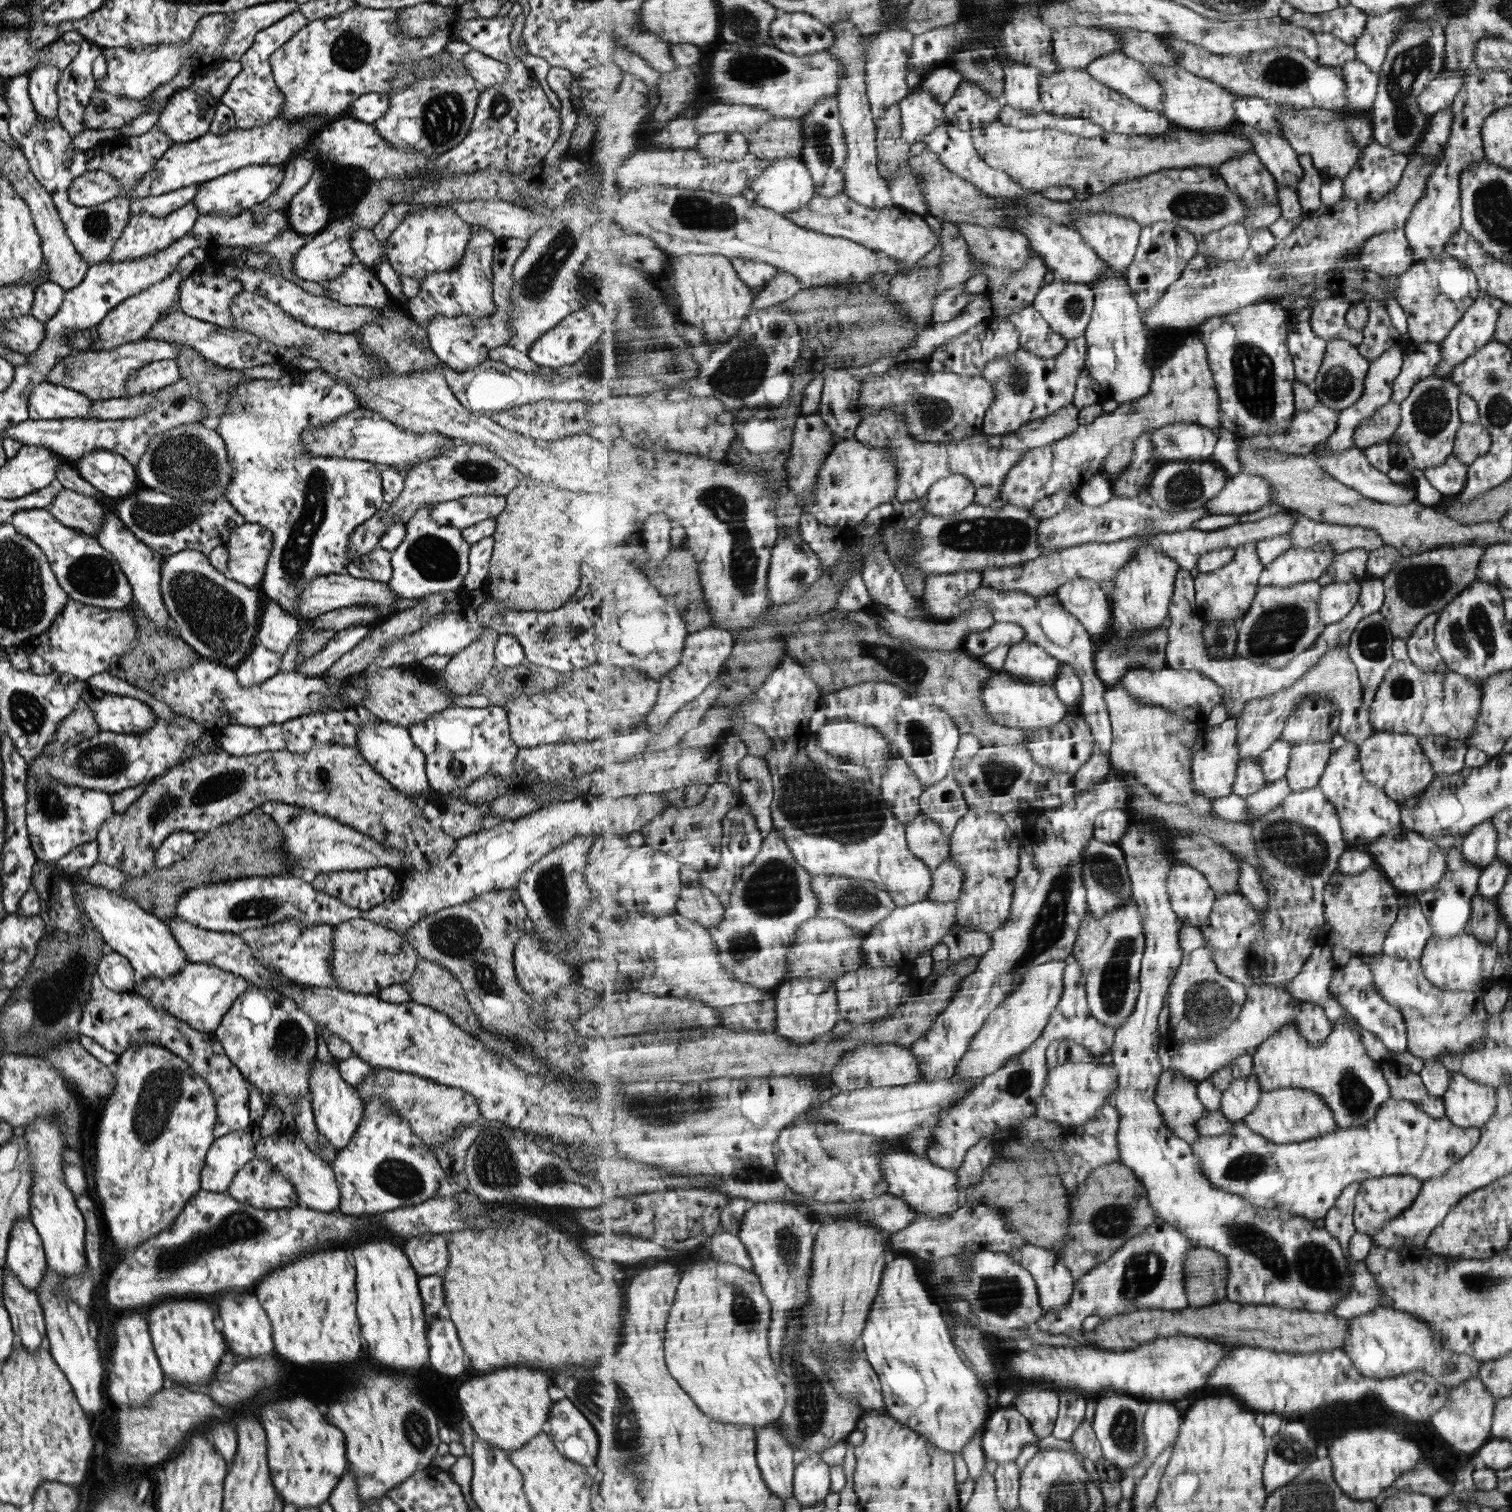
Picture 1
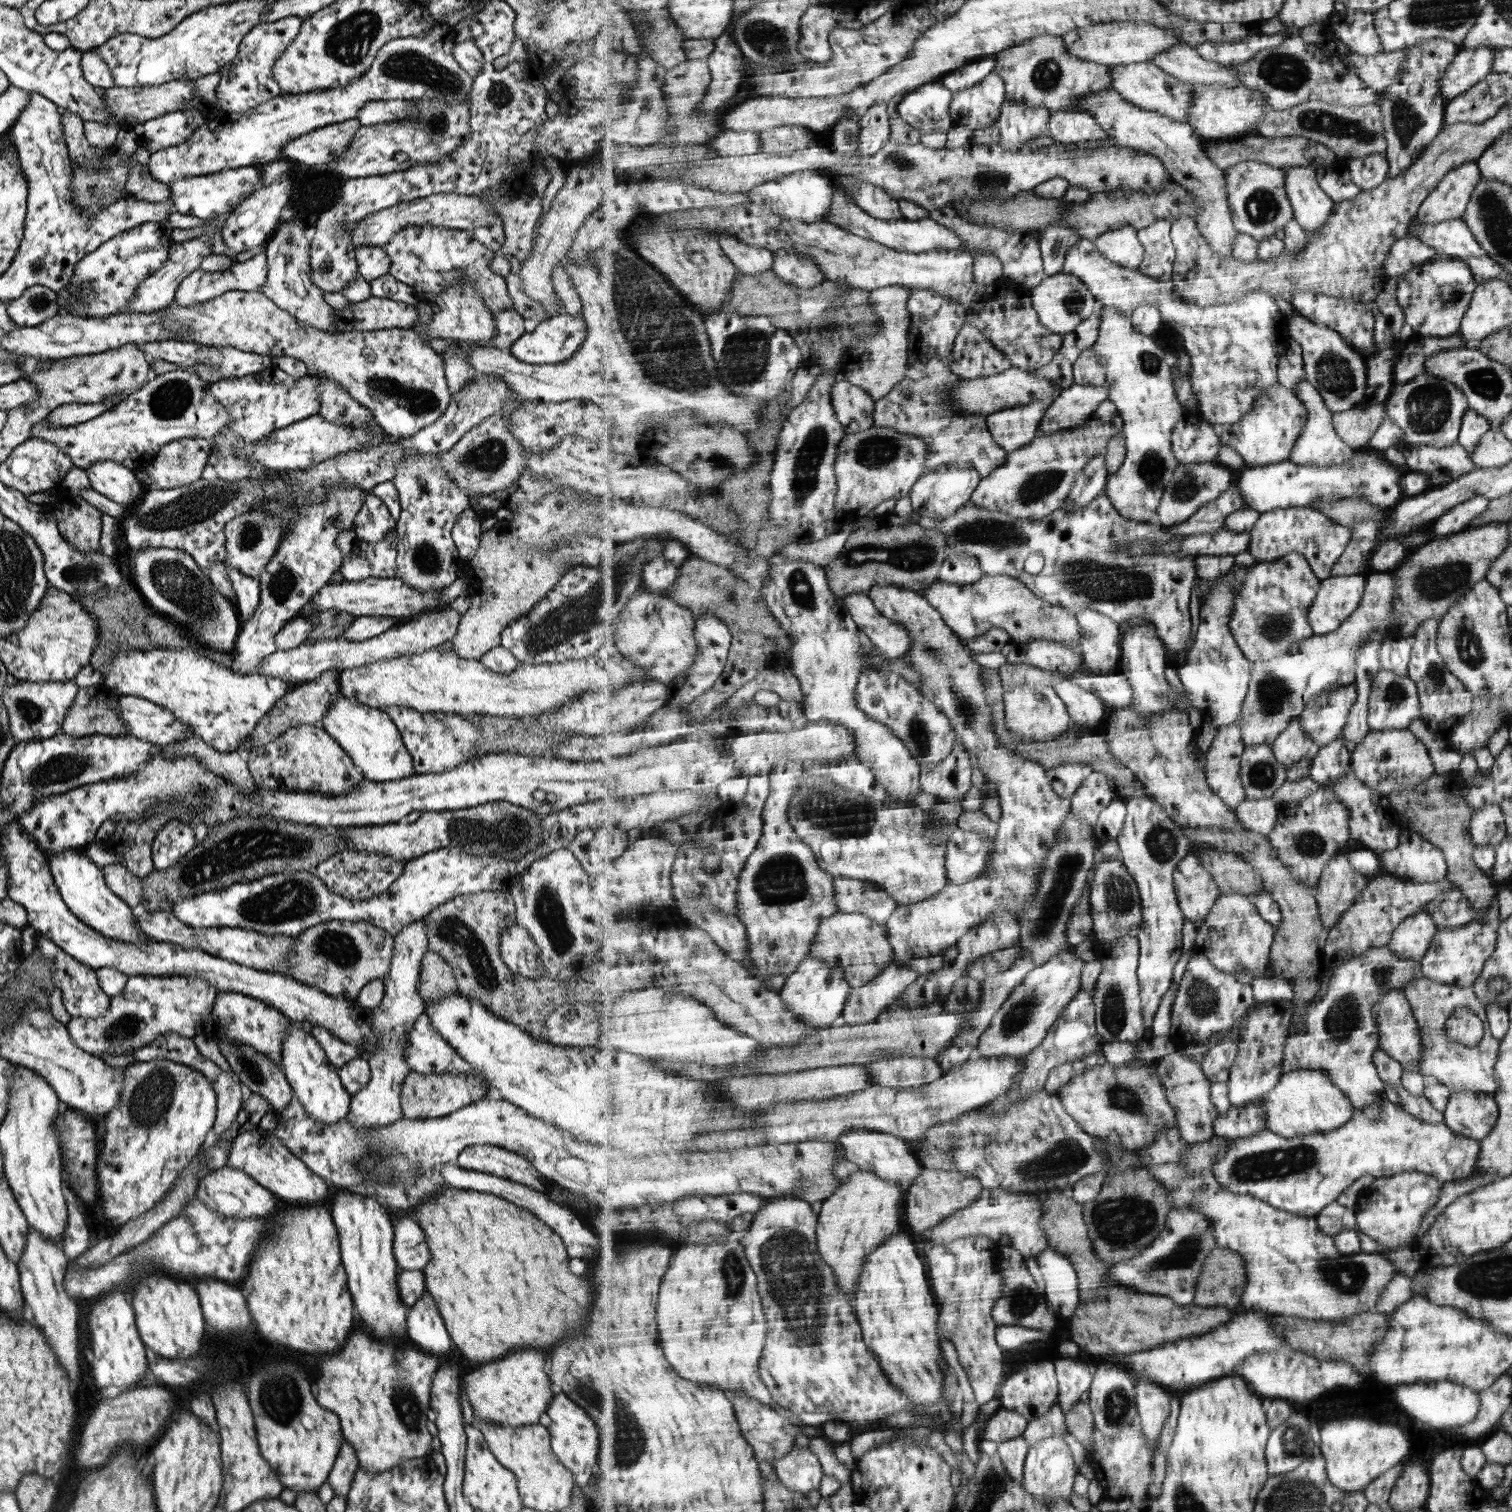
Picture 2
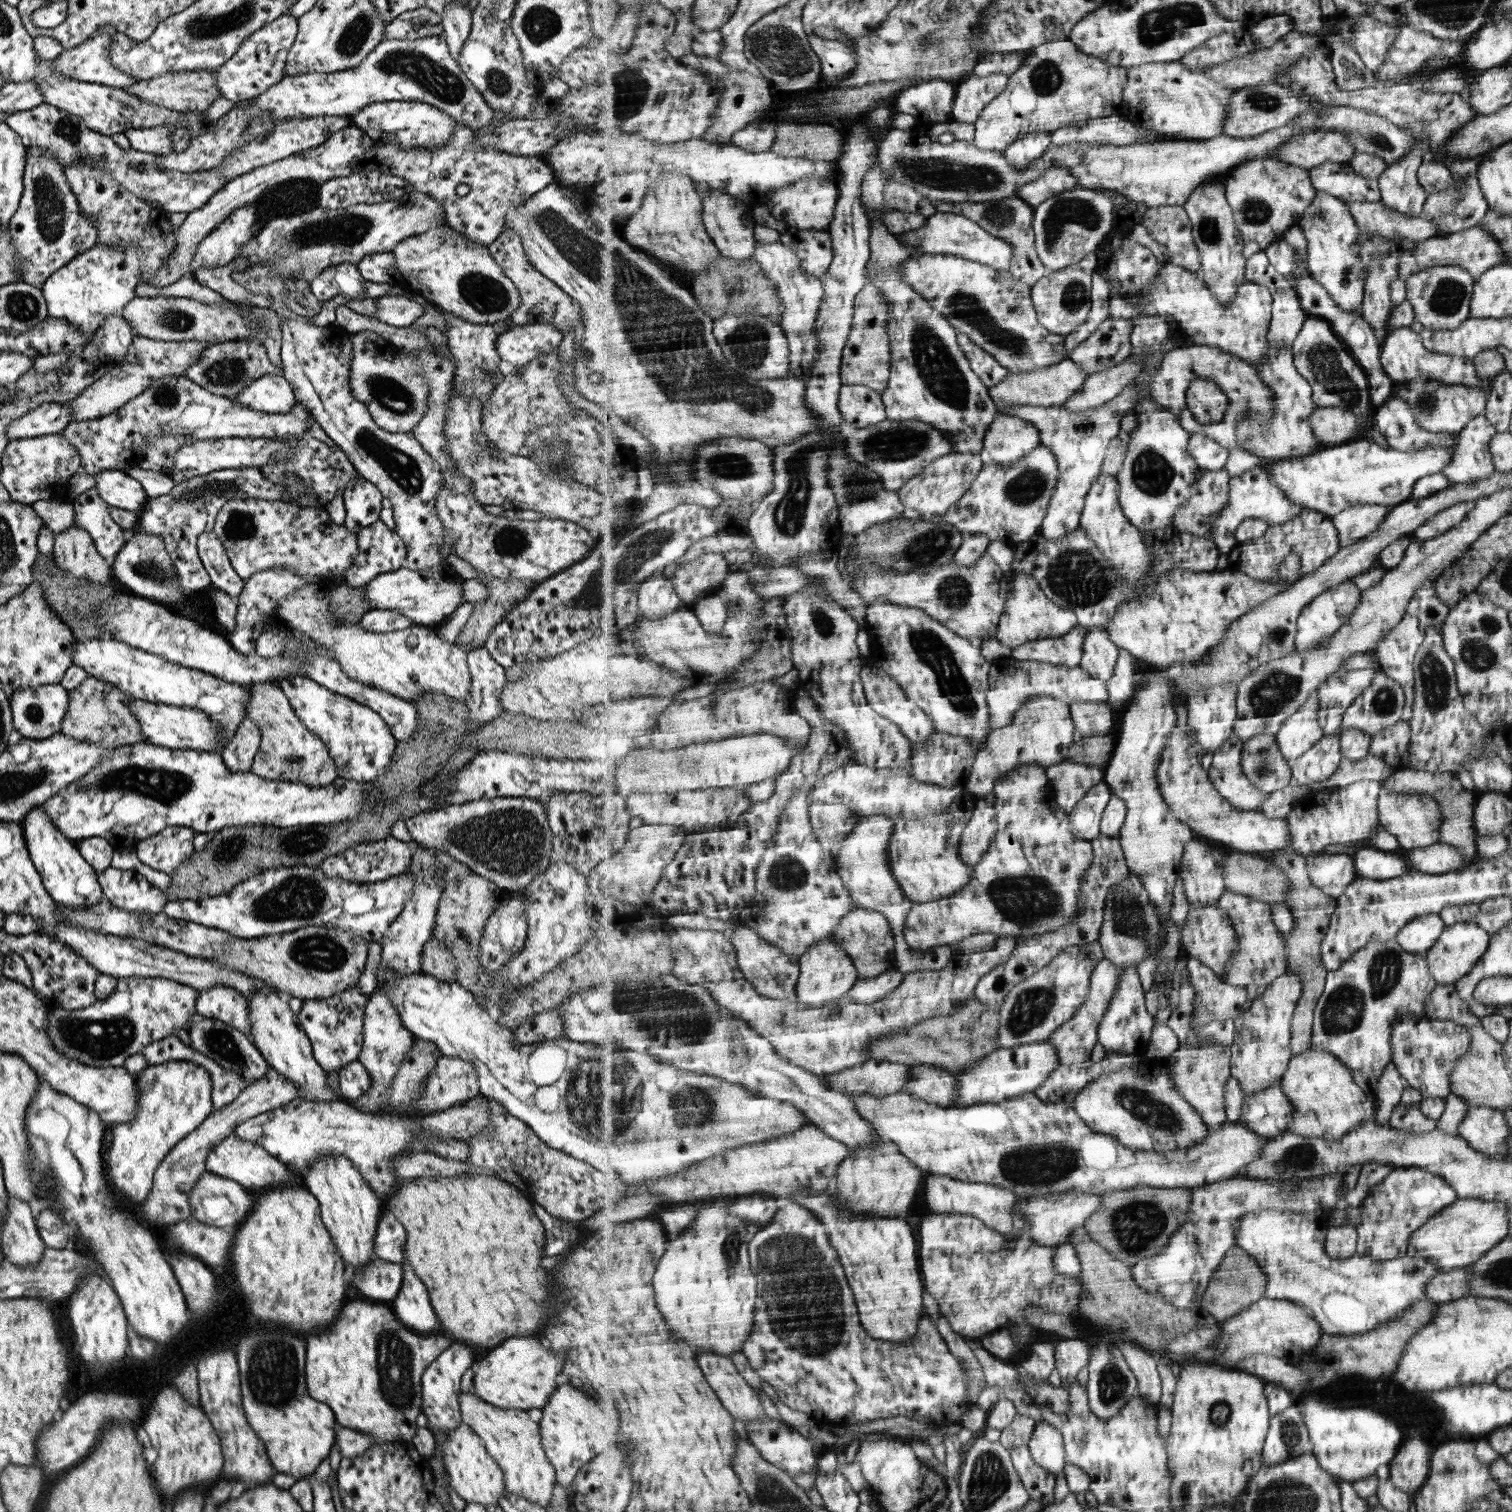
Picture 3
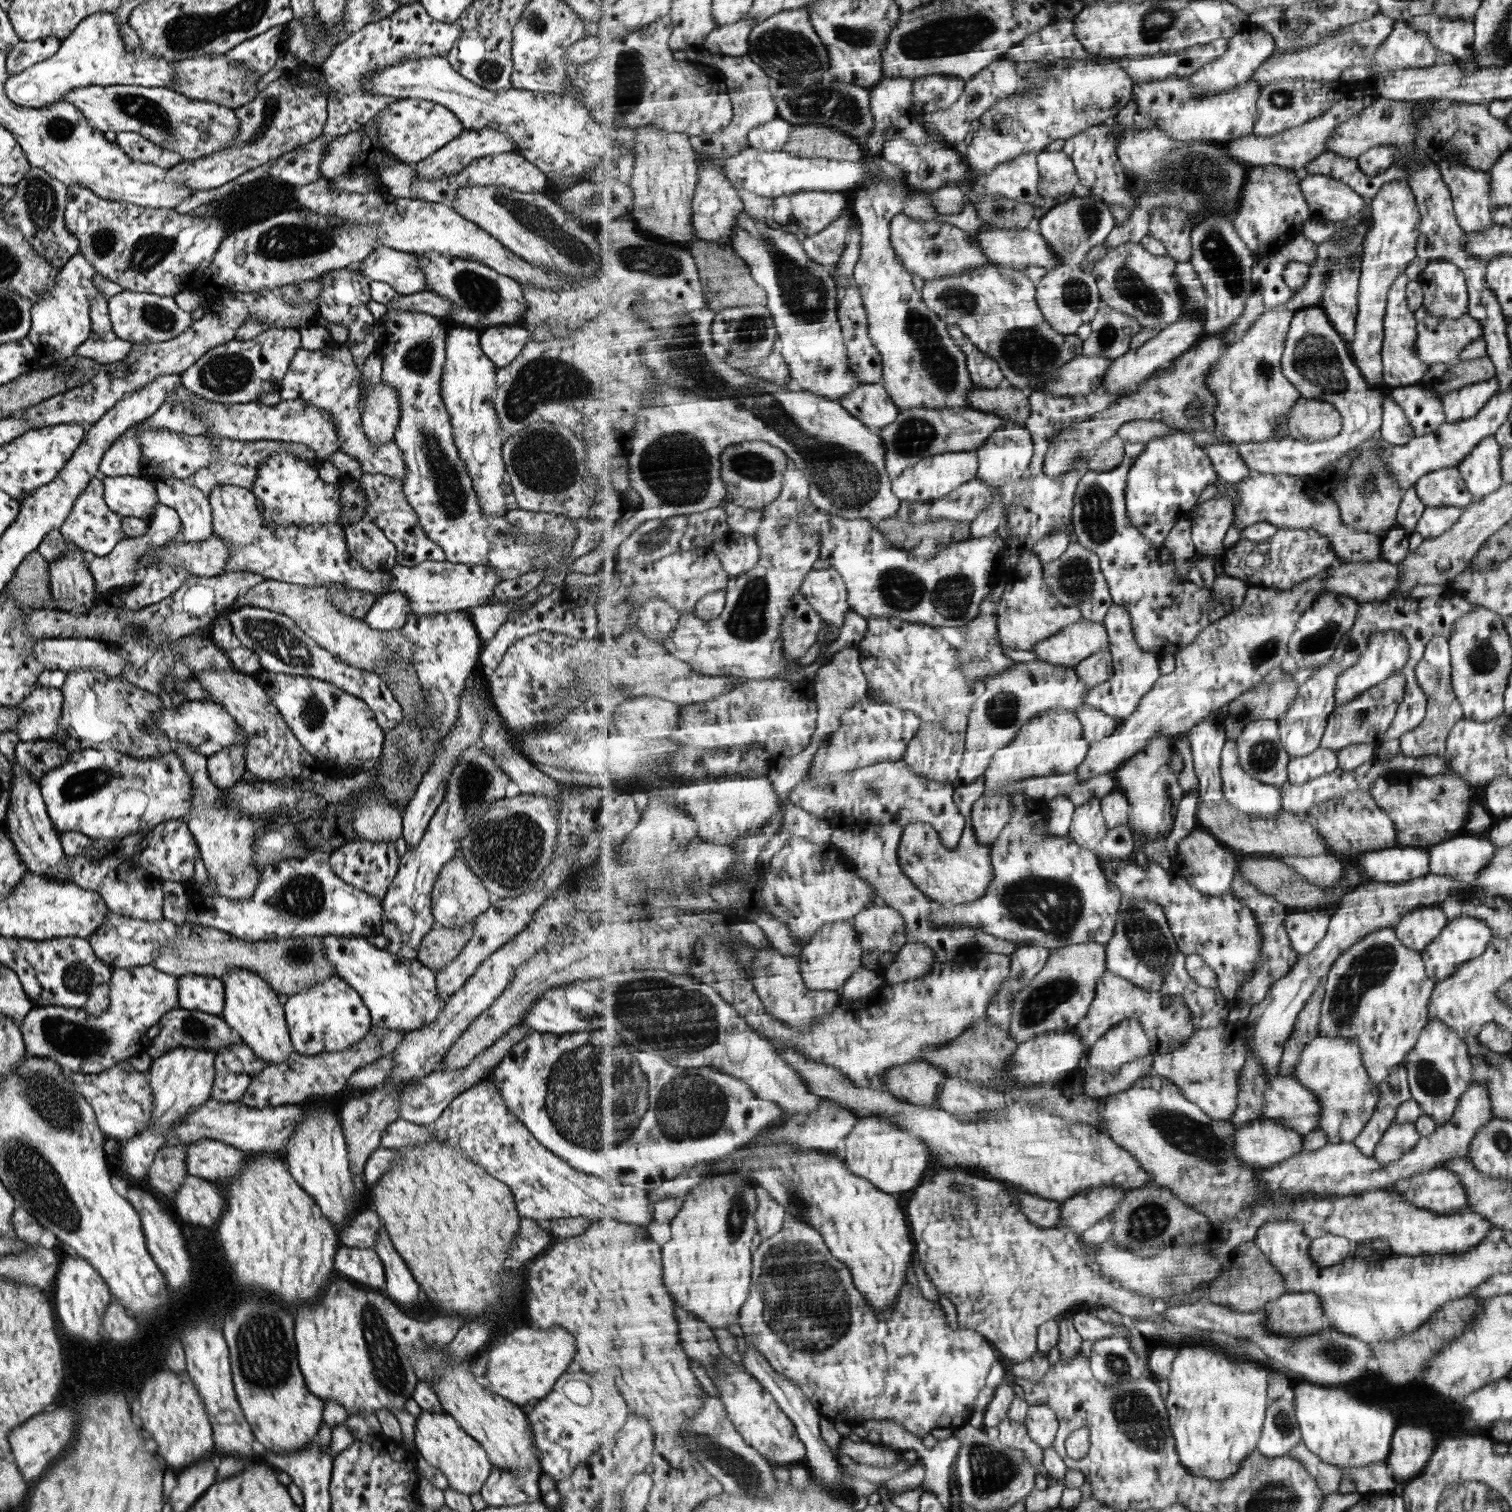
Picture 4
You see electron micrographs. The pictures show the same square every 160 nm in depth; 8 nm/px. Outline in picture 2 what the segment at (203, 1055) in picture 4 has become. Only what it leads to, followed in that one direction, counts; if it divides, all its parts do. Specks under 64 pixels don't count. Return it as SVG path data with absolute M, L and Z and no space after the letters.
M158 1058L151 1062L133 1061L132 1065L127 1065L126 1068L122 1069L122 1073L123 1082L119 1102L105 1115L105 1123L103 1124L105 1126L105 1135L103 1135L103 1144L101 1144L101 1150L98 1150L99 1154L96 1158L96 1182L100 1203L104 1208L104 1218L117 1226L121 1226L128 1220L142 1215L143 1212L154 1207L166 1195L172 1184L182 1177L182 1170L188 1167L199 1145L205 1142L205 1138L209 1137L216 1113L215 1093L213 1093L211 1084L200 1072L191 1067Z

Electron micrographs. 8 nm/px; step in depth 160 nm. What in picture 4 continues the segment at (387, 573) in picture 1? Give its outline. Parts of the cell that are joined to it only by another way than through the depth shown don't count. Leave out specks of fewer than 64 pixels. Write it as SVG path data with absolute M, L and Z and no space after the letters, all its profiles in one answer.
M359 519L344 527L347 551L368 571L387 571L394 565L395 547L371 521Z

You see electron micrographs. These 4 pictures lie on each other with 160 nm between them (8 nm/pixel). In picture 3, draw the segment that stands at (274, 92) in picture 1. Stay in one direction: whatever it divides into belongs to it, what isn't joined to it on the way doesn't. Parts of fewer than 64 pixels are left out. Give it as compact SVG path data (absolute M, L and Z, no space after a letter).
M282 15L269 24L255 30L241 41L237 51L215 72L216 87L221 97L241 102L255 99L283 77L283 66L289 47L297 34L297 22L293 16Z

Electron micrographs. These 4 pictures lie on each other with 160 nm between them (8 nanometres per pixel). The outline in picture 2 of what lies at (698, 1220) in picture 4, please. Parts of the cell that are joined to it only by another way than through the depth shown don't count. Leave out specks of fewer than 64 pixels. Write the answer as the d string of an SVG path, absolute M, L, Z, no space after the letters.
M732 1234L726 1241L711 1244L683 1242L677 1245L662 1286L659 1296L660 1340L674 1369L687 1380L705 1383L727 1393L747 1395L774 1409L778 1402L758 1373L766 1348L766 1311L758 1291L758 1275L747 1258L746 1246L743 1246L740 1235Z

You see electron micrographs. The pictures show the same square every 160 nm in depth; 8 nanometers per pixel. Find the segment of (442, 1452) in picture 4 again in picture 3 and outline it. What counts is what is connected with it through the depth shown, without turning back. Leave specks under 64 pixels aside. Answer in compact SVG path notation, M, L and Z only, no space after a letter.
M461 1422L455 1430L447 1432L441 1444L441 1451L443 1451L443 1467L449 1476L449 1484L465 1503L473 1502L483 1506L497 1505L499 1498L503 1498L505 1494L503 1472L495 1460L487 1455L481 1440L465 1423Z

